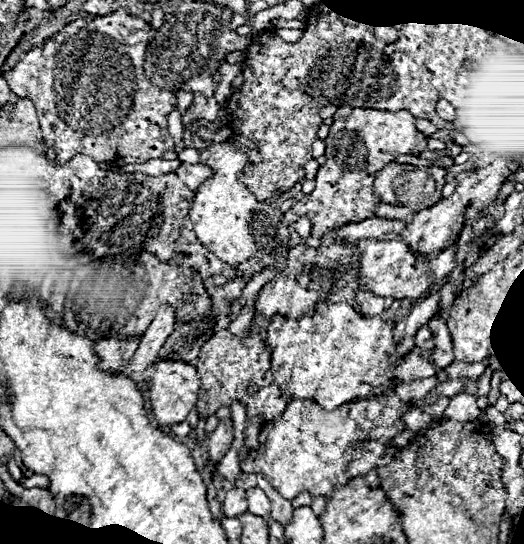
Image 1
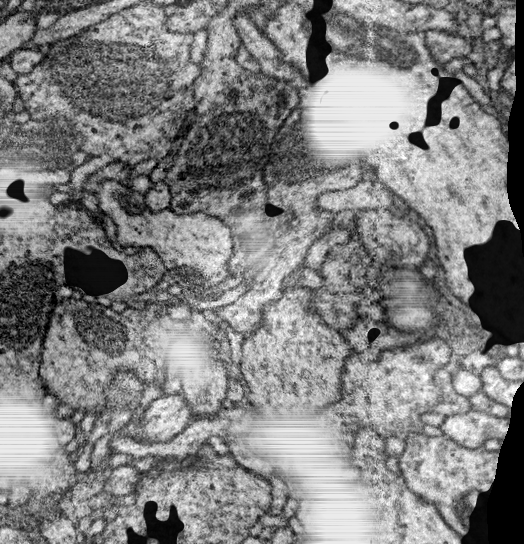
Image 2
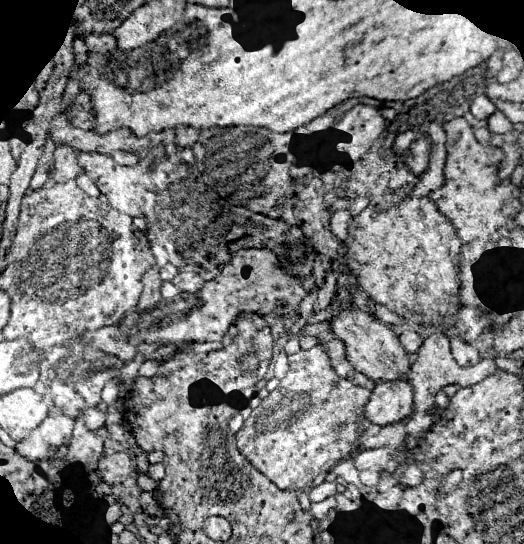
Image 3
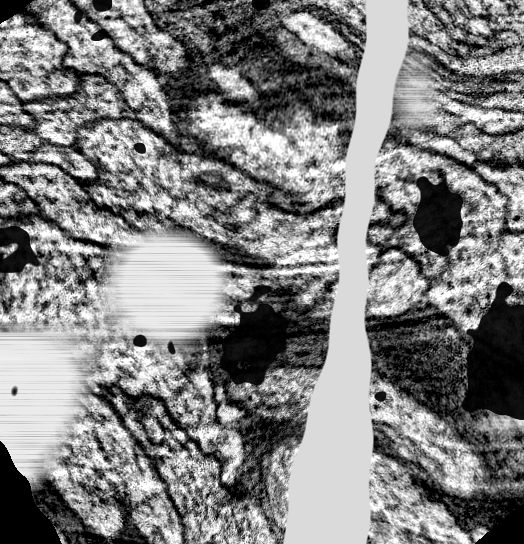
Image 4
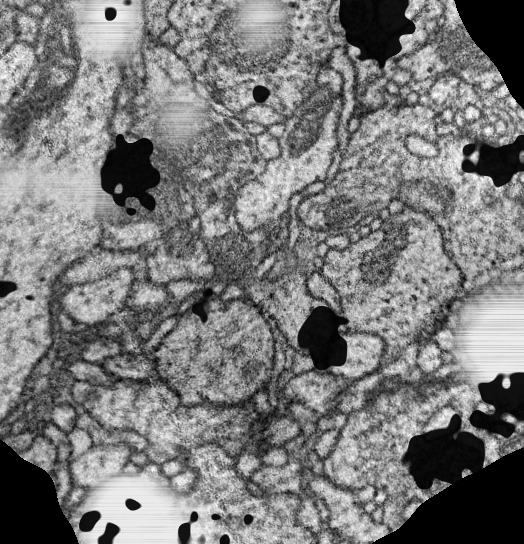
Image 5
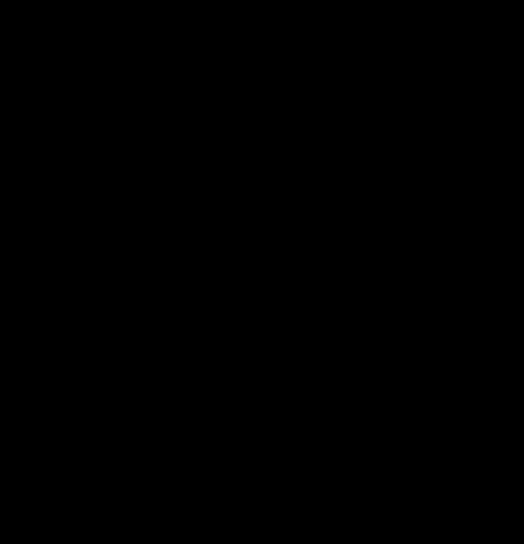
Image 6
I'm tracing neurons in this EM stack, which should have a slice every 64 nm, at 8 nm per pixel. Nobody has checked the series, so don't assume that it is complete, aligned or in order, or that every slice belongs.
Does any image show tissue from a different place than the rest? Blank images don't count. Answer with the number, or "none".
4

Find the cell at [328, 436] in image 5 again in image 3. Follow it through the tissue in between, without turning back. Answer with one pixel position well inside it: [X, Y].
[435, 369]

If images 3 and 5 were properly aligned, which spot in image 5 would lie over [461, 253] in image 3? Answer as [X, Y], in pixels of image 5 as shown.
[216, 416]

